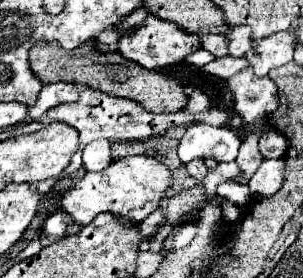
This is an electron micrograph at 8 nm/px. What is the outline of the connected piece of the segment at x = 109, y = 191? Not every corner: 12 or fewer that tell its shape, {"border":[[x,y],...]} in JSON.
{"border":[[149,156],[87,172],[63,196],[77,224],[101,212],[141,222],[157,210],[171,170]]}

